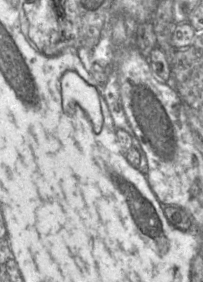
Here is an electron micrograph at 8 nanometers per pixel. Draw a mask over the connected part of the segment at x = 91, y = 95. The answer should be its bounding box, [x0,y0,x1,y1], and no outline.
[60,71,103,133]

